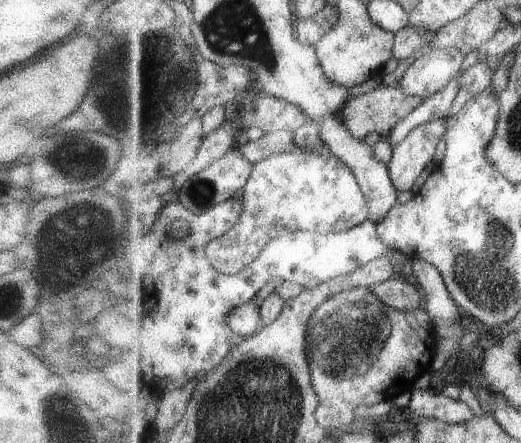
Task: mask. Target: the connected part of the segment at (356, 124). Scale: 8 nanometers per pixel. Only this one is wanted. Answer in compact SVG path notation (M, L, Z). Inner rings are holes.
M380 85L371 92L353 97L344 108L344 119L349 130L360 139L371 141L377 136L389 134L401 120L405 120L411 112L415 112L425 97L410 95L401 87Z

